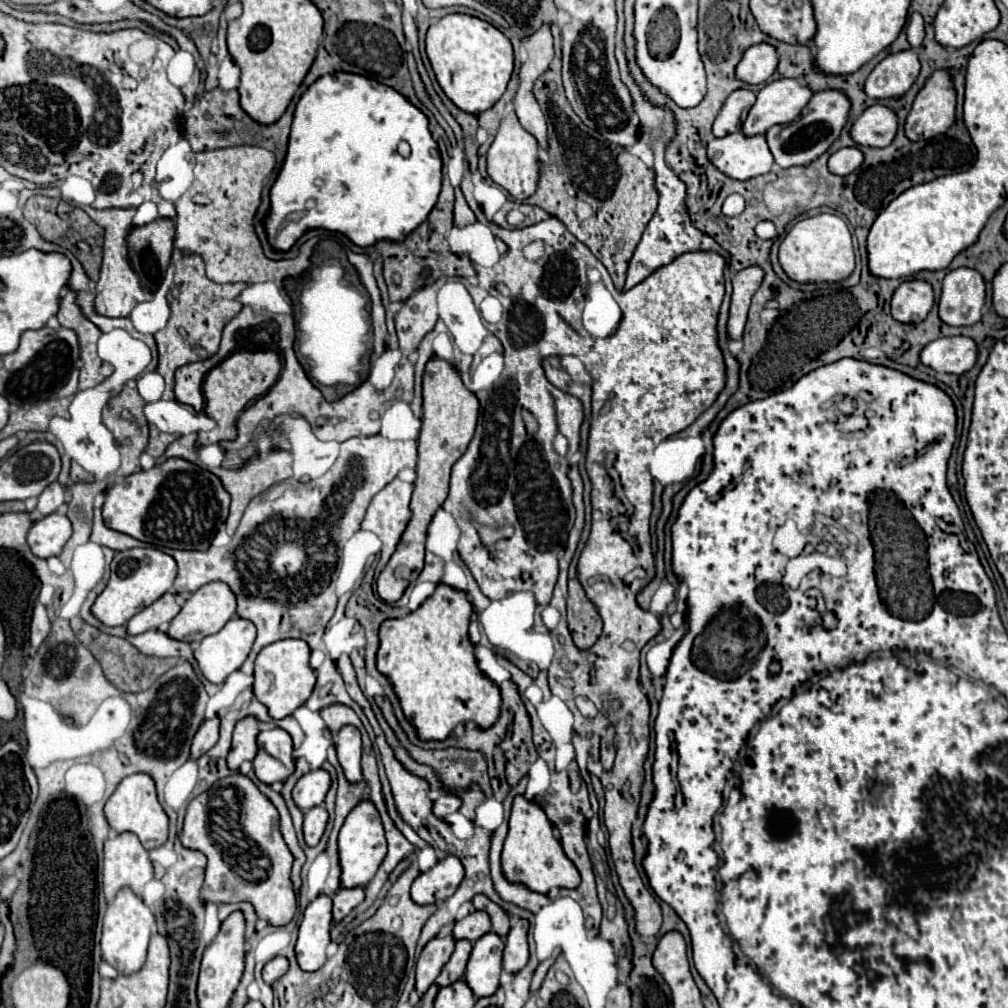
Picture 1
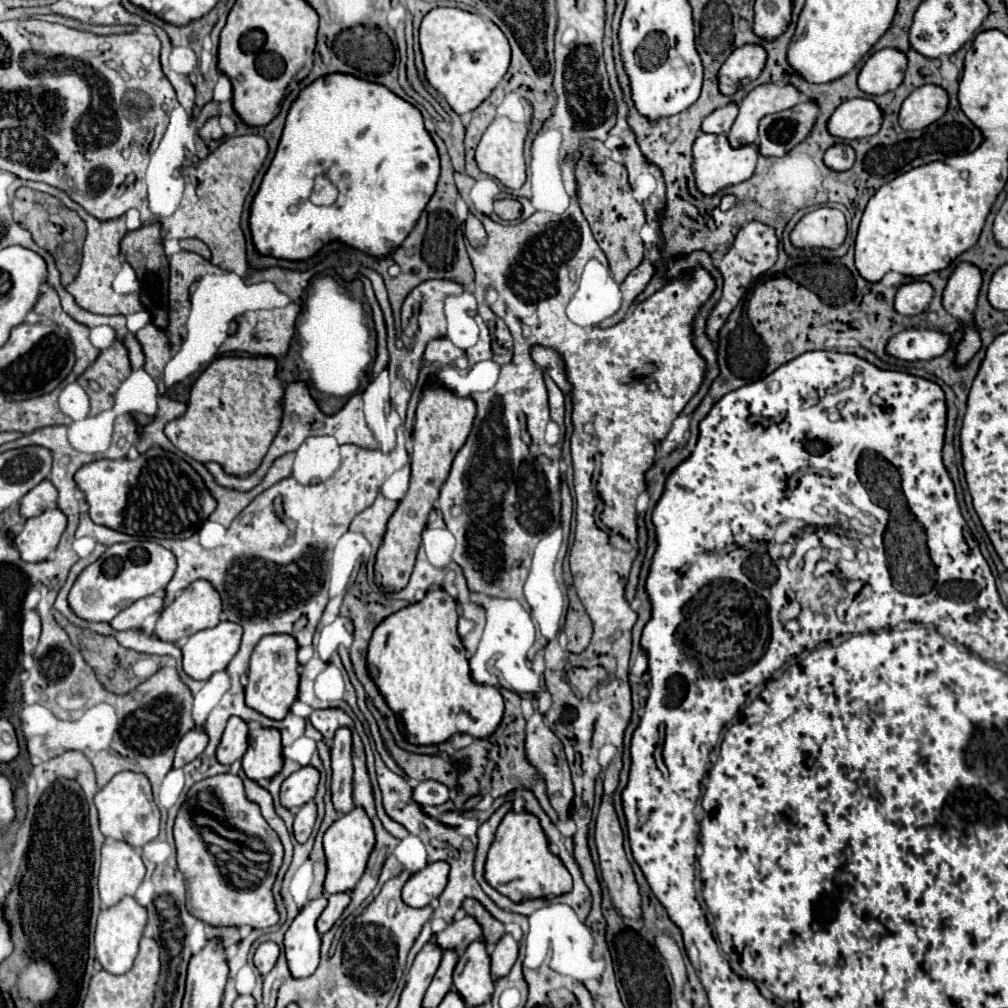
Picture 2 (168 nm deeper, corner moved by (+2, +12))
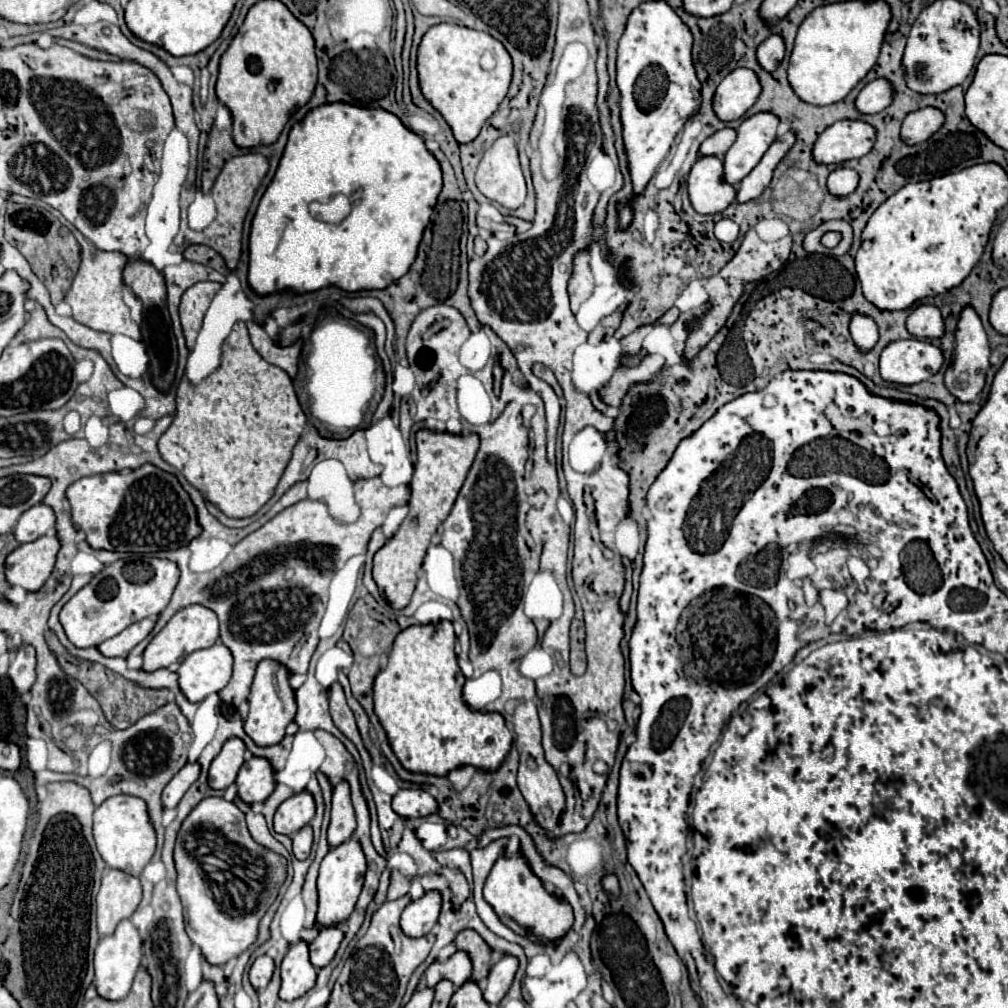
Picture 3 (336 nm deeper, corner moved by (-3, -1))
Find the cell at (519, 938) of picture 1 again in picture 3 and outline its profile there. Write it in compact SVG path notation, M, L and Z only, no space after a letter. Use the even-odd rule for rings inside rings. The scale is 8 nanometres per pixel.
M504 955L492 969L488 975L488 983L484 989L484 999L490 1005L498 1005L500 999L508 993L514 975L518 971L518 959L514 955Z

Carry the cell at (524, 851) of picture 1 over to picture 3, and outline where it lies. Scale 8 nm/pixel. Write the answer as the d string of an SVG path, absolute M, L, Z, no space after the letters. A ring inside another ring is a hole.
M516 851L510 857L506 855L498 857L498 861L494 863L486 879L484 899L494 907L494 911L498 913L504 925L514 929L516 933L524 929L530 935L530 939L536 939L536 941L552 941L564 935L574 923L574 913L570 903L566 903L562 897L552 895L544 889L544 883L534 875L526 857L520 851Z

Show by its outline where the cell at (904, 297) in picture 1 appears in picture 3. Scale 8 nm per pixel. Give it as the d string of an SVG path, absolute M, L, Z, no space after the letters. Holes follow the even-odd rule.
M918 305L906 321L910 335L914 337L942 337L944 321L934 305Z

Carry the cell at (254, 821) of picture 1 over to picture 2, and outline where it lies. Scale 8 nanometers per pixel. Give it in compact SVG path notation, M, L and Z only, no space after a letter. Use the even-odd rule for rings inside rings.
M219 774L195 782L175 818L177 868L183 874L189 910L215 928L269 928L279 914L273 902L273 882L283 862L283 844L263 820L259 806L245 798L243 782L233 774Z

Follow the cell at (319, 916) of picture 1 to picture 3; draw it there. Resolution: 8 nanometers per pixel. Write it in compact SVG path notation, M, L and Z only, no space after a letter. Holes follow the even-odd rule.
M298 941L292 945L282 961L282 989L280 997L294 1001L306 995L316 985L316 967L310 963L310 943Z

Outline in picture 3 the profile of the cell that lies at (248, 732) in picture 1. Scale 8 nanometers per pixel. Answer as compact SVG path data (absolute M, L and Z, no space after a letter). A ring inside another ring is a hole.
M232 737L230 741L226 741L222 751L216 755L216 759L210 765L210 775L208 775L210 787L226 789L228 785L232 785L244 763L244 753L246 745L242 739Z

